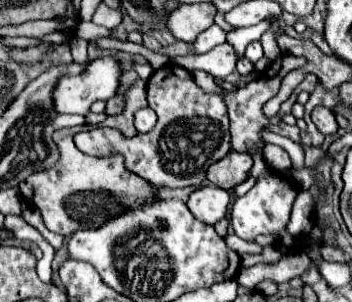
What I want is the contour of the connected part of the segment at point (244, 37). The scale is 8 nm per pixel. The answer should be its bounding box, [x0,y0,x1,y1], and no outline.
[226,20,268,58]

